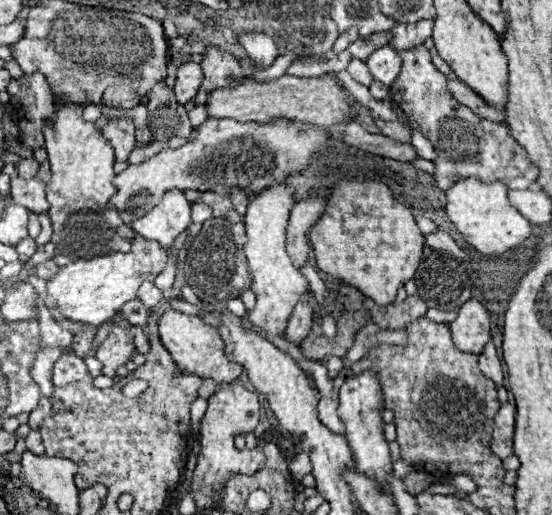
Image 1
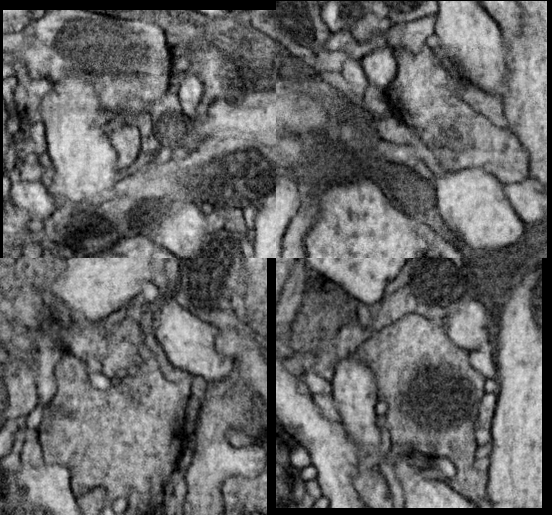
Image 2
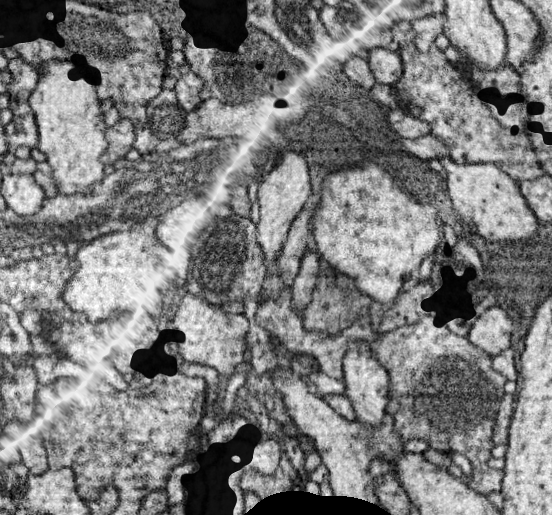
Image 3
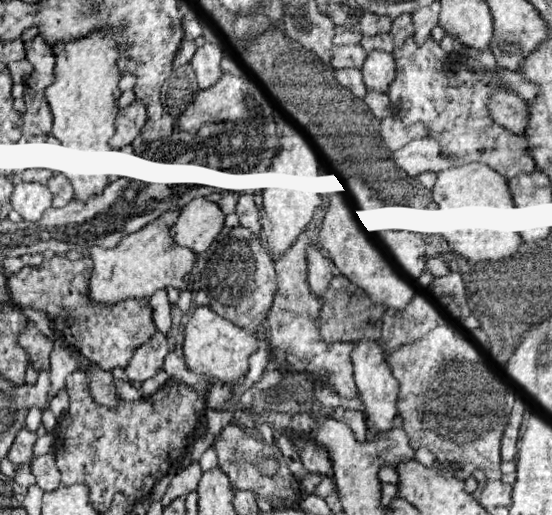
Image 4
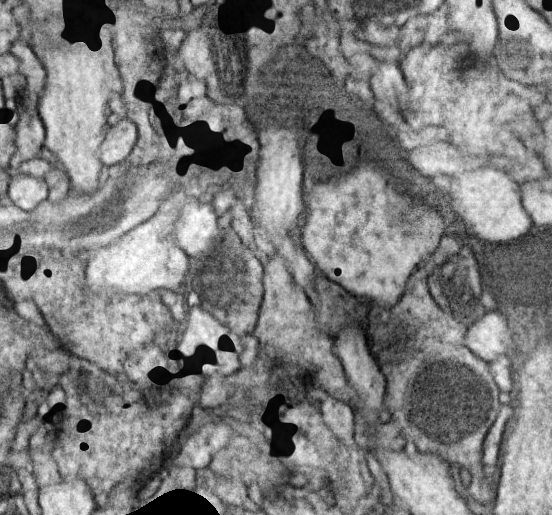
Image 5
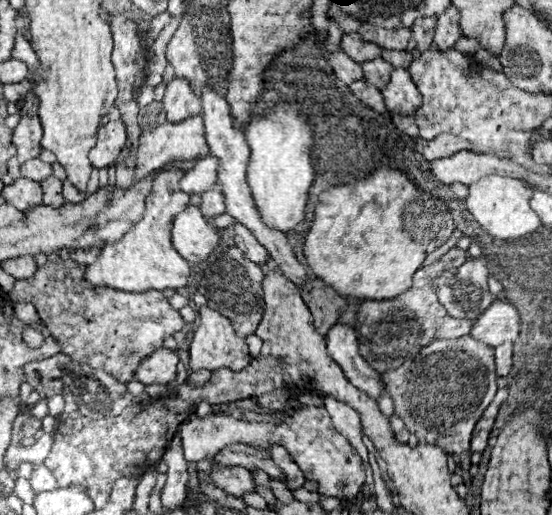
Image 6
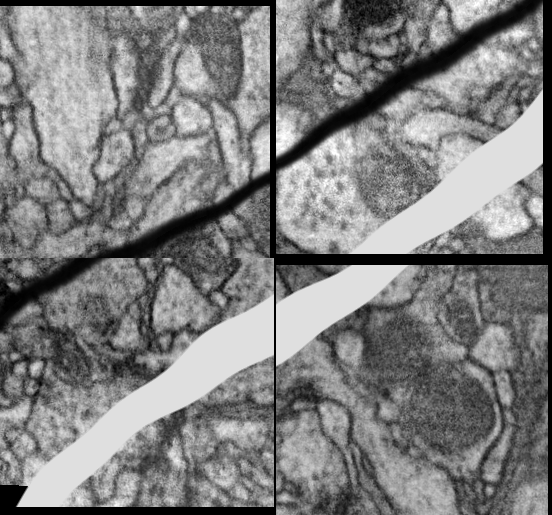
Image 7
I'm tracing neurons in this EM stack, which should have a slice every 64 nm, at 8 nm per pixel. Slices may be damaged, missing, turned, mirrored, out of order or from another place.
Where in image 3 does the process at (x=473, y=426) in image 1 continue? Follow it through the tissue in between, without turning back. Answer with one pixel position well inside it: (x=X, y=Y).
(x=450, y=394)

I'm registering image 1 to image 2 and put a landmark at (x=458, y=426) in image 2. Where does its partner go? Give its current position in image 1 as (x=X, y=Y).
(x=477, y=441)

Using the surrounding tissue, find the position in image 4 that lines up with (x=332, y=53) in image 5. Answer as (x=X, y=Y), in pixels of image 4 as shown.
(x=325, y=47)

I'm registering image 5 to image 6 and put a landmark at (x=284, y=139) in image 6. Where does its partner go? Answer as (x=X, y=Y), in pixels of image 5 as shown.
(x=284, y=136)

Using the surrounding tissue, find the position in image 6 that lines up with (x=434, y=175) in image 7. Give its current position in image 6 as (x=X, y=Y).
(x=472, y=209)

